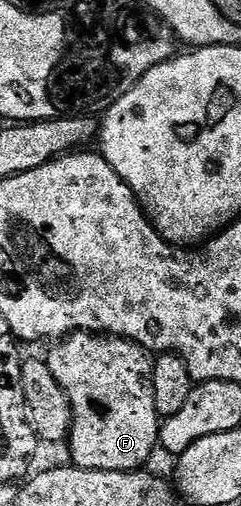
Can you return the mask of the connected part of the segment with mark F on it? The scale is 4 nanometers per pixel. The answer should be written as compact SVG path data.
M89 331L71 333L70 336L61 338L55 345L58 346L50 354L45 354L44 360L51 369L51 373L55 377L62 393L70 401L73 425L69 432L68 446L70 445L71 455L82 457L81 464L88 469L111 469L121 473L141 470L145 466L142 464L153 455L154 448L157 450L160 445L160 414L156 407L156 399L154 398L154 361L151 354L135 343L135 341L128 341L125 337L111 337Z

